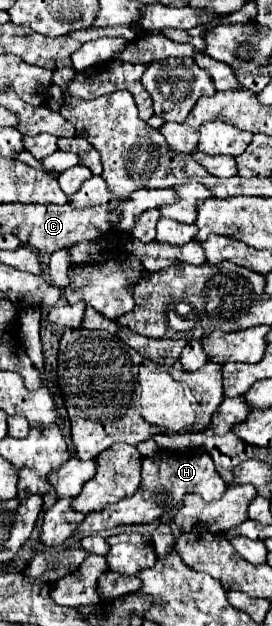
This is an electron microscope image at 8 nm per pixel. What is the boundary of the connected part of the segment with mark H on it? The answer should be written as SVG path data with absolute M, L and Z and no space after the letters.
M186 449L186 451L158 451L152 457L146 457L142 463L142 483L132 497L124 501L106 505L100 513L88 513L84 523L80 525L82 535L90 535L102 529L112 529L116 525L130 523L150 523L162 517L168 509L176 507L186 493L198 493L202 499L218 499L226 491L226 483L216 473L216 467L210 455L202 449Z

